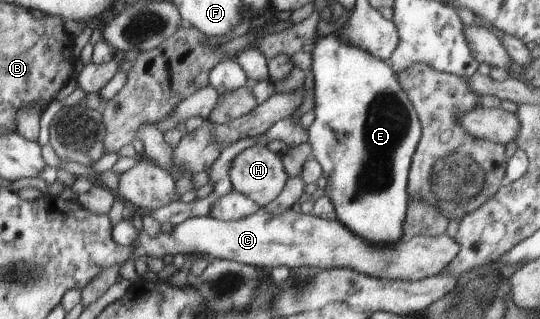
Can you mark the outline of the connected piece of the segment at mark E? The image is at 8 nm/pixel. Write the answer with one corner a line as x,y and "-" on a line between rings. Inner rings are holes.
316,31
314,38
314,47
309,50
315,91
315,119
308,129
308,143
312,147
310,158
322,167
327,179
325,195
332,202
338,221
372,245
392,245
404,235
409,204
408,175
421,138
420,119
389,61
376,59
362,47
352,47
342,41
336,31
325,36
319,36

